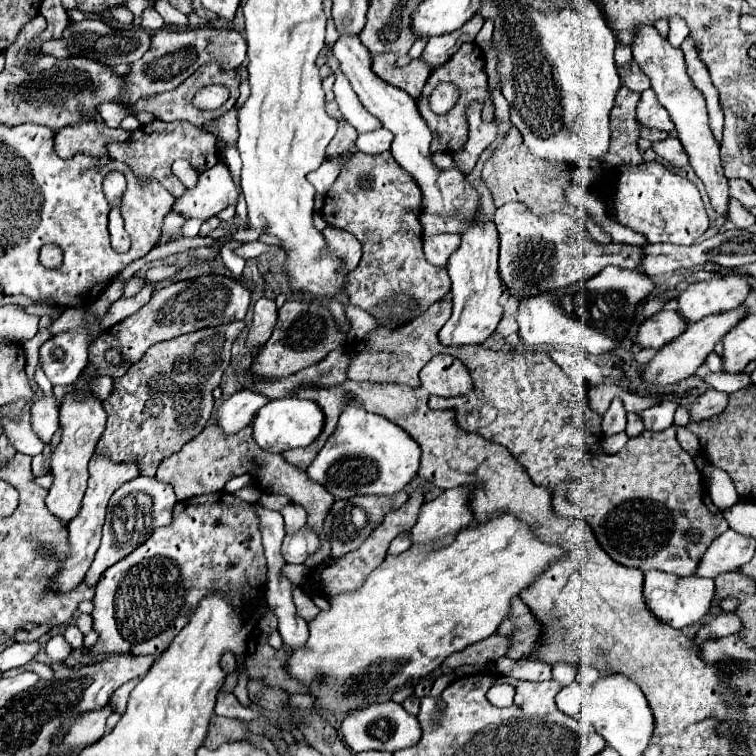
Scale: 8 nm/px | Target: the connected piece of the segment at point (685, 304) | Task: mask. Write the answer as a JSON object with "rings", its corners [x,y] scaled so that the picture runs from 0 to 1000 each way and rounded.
{"rings":[[[943,364],[940,369],[909,377],[896,393],[896,414],[909,425],[919,427],[943,414],[959,414],[983,403],[991,374],[983,364]]]}

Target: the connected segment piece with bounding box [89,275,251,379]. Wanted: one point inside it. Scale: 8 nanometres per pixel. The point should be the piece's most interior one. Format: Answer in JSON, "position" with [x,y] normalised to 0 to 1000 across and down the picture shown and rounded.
{"position":[246,405]}

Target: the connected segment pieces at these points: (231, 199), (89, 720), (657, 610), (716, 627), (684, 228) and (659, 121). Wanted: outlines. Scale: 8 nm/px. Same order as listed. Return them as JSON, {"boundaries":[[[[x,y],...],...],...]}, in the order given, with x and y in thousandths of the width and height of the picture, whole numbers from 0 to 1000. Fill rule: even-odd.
{"boundaries":[[[[290,213],[263,231],[263,242],[255,250],[247,250],[239,261],[231,263],[226,279],[242,284],[245,290],[258,287],[274,292],[300,271],[311,271],[313,261],[316,247],[306,234],[303,221]]],[[[142,930],[142,935],[134,940],[118,940],[118,943],[104,946],[99,951],[99,956],[89,964],[75,996],[89,999],[89,996],[104,993],[104,991],[126,983],[128,978],[134,978],[139,970],[139,954],[147,943],[149,943],[149,933]]],[[[858,755],[851,769],[851,787],[853,787],[853,800],[864,808],[866,819],[872,819],[880,827],[888,829],[909,829],[914,824],[927,821],[938,811],[938,800],[943,792],[943,766],[925,766],[919,761],[898,766],[888,758],[874,758],[874,755]]],[[[951,811],[929,827],[919,841],[918,851],[926,853],[935,848],[938,837],[946,837],[948,843],[962,843],[967,837],[978,836],[980,831],[980,821],[972,811]]],[[[853,213],[843,221],[821,221],[816,226],[816,253],[806,266],[806,276],[821,298],[853,311],[858,321],[882,319],[893,324],[917,324],[938,300],[938,287],[922,247],[893,224],[869,213]]],[[[861,118],[848,123],[848,131],[843,136],[840,149],[843,149],[840,152],[843,163],[851,165],[851,168],[869,168],[874,173],[893,171],[885,149],[880,147],[880,142],[874,142],[874,136],[869,134],[869,128],[866,128],[866,123]]]]}

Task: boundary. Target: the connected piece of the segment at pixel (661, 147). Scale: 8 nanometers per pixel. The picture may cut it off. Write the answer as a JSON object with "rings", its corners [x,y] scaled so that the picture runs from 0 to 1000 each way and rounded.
{"rings":[[[882,181],[877,187],[864,189],[864,200],[890,221],[909,218],[909,202],[906,202],[906,197],[896,181]]]}

